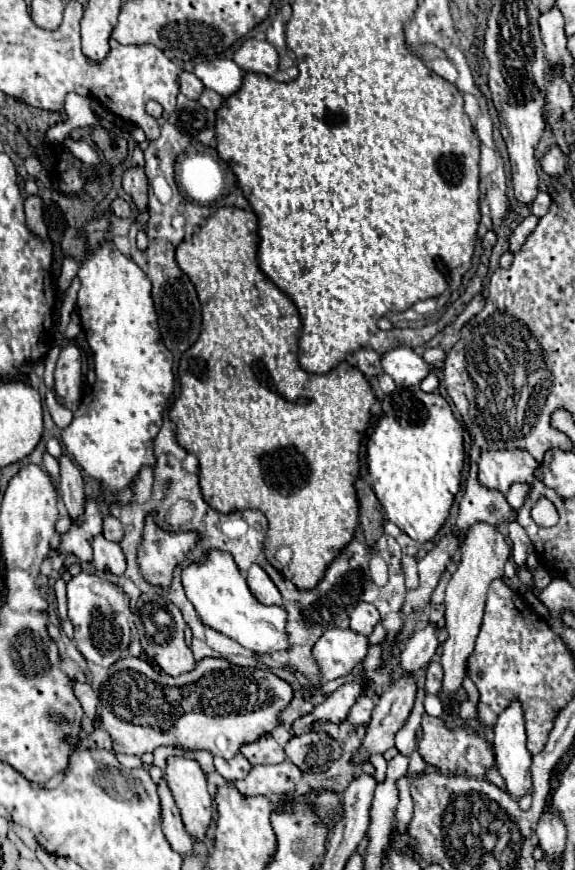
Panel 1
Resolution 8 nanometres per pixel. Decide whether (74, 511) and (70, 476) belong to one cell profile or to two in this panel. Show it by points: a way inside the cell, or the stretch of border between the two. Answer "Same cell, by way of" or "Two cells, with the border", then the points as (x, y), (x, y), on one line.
Same cell, by way of (77, 504)

